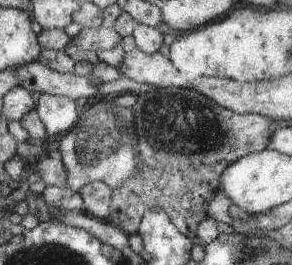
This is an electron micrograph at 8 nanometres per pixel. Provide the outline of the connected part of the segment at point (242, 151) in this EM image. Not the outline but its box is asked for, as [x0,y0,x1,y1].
[108,87,276,239]

